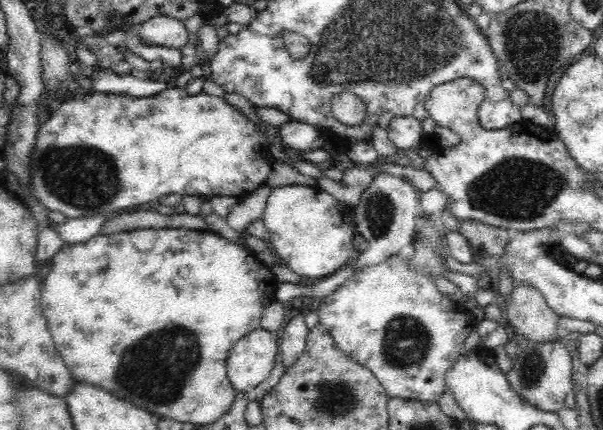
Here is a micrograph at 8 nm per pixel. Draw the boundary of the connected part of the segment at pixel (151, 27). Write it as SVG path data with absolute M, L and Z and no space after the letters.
M156 16L142 23L140 38L146 45L180 50L191 38L182 20L170 16Z

